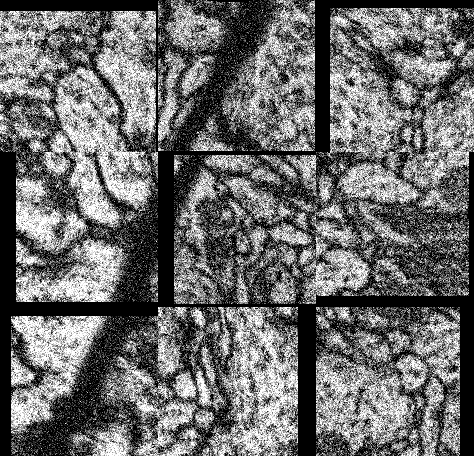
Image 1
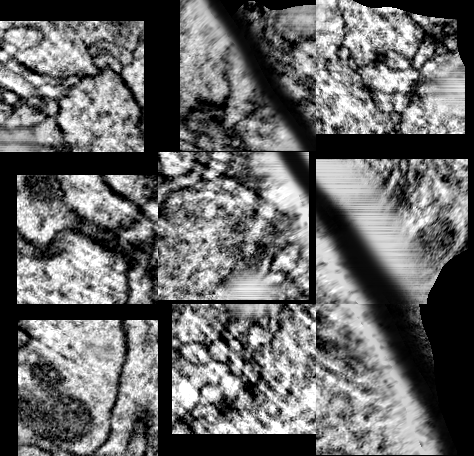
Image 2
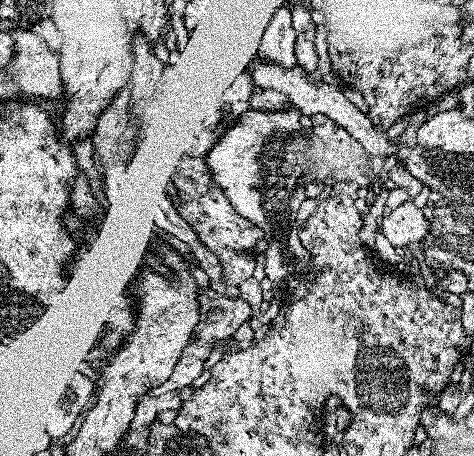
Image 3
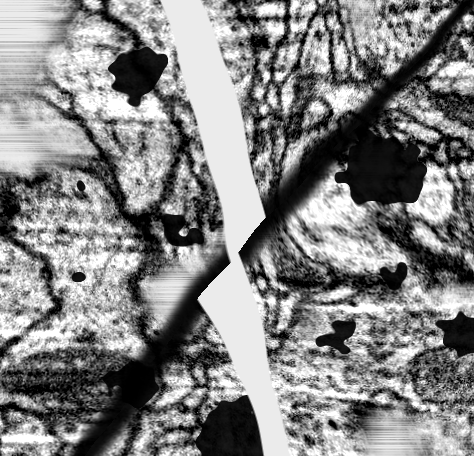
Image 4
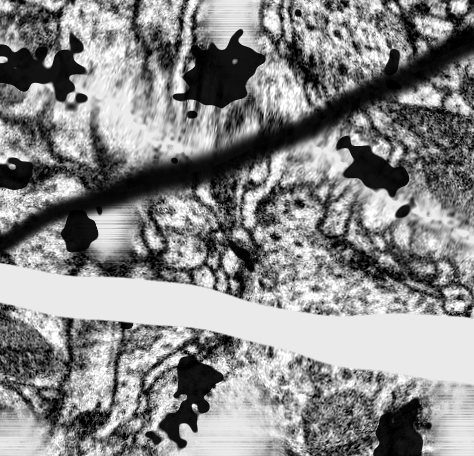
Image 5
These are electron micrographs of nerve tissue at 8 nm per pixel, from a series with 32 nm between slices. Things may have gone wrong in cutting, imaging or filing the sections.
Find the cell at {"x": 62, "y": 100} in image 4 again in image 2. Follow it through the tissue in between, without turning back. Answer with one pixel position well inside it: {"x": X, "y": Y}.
{"x": 47, "y": 134}

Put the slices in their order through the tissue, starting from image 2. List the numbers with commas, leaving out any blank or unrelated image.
2, 1, 5, 3, 4

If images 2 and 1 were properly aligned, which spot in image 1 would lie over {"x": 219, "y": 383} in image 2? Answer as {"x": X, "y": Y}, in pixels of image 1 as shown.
{"x": 193, "y": 422}

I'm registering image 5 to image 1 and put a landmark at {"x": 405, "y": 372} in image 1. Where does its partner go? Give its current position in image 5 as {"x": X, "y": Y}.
{"x": 448, "y": 295}

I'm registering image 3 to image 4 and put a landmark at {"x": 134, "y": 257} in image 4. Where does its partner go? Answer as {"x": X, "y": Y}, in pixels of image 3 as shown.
{"x": 57, "y": 186}

